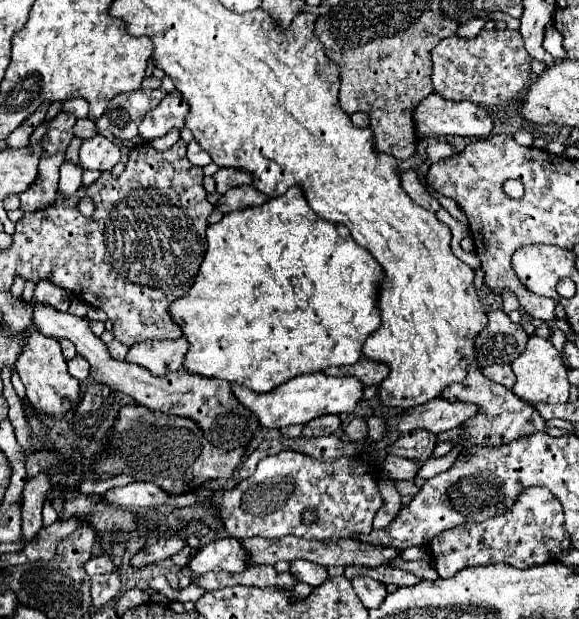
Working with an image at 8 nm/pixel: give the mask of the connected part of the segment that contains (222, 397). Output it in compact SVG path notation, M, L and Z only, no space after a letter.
M34 304L32 324L44 336L54 336L58 340L60 338L70 340L76 346L78 354L82 354L90 362L90 376L94 382L106 384L112 390L128 394L136 404L142 404L150 410L160 410L164 414L192 418L202 428L202 432L210 440L210 444L214 444L226 452L250 444L260 428L258 418L234 398L230 382L226 382L226 380L204 378L204 376L196 376L190 372L168 372L164 376L154 376L146 368L140 368L138 364L118 362L108 356L106 344L90 332L88 322L84 318L72 316L68 312L62 314L44 304Z

